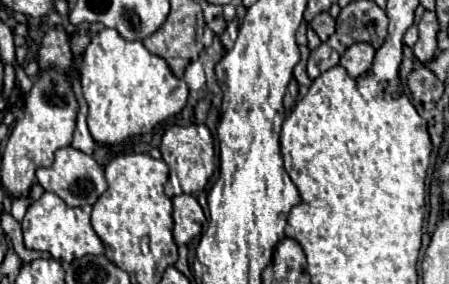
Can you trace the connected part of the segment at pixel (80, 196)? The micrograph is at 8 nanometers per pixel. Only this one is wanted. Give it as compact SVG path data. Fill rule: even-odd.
M68 146L56 152L56 160L48 168L38 168L36 170L36 182L48 190L60 196L68 206L84 206L84 204L94 204L108 188L106 178L104 178L104 168L88 154Z

